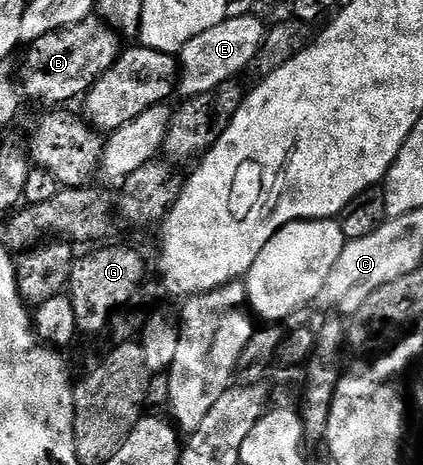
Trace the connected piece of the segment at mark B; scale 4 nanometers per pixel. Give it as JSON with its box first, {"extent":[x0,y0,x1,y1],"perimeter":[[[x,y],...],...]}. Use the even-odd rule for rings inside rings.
{"extent":[16,16,124,108],"perimeter":[[[91,16],[75,26],[56,30],[29,43],[26,59],[16,70],[16,82],[21,97],[43,102],[46,108],[70,104],[73,98],[81,99],[87,89],[118,59],[124,43],[118,31],[111,30],[101,18]]]}

